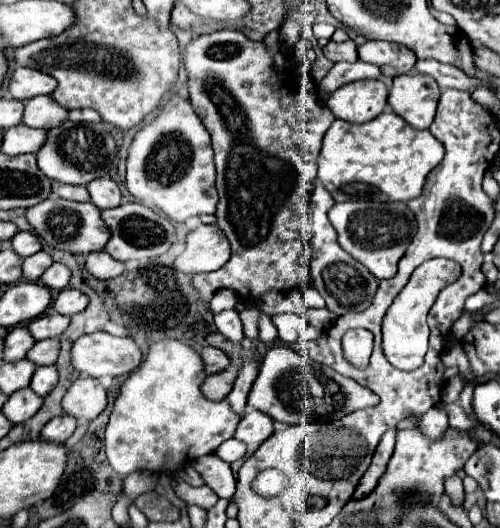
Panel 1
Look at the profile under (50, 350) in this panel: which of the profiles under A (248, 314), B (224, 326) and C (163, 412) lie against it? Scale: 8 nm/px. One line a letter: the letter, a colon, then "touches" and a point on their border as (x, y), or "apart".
A: apart
B: apart
C: apart

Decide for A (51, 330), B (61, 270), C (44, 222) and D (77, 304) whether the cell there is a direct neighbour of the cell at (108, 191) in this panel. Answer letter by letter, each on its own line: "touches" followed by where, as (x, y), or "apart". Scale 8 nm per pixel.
A: apart
B: apart
C: touches (95, 205)
D: apart

